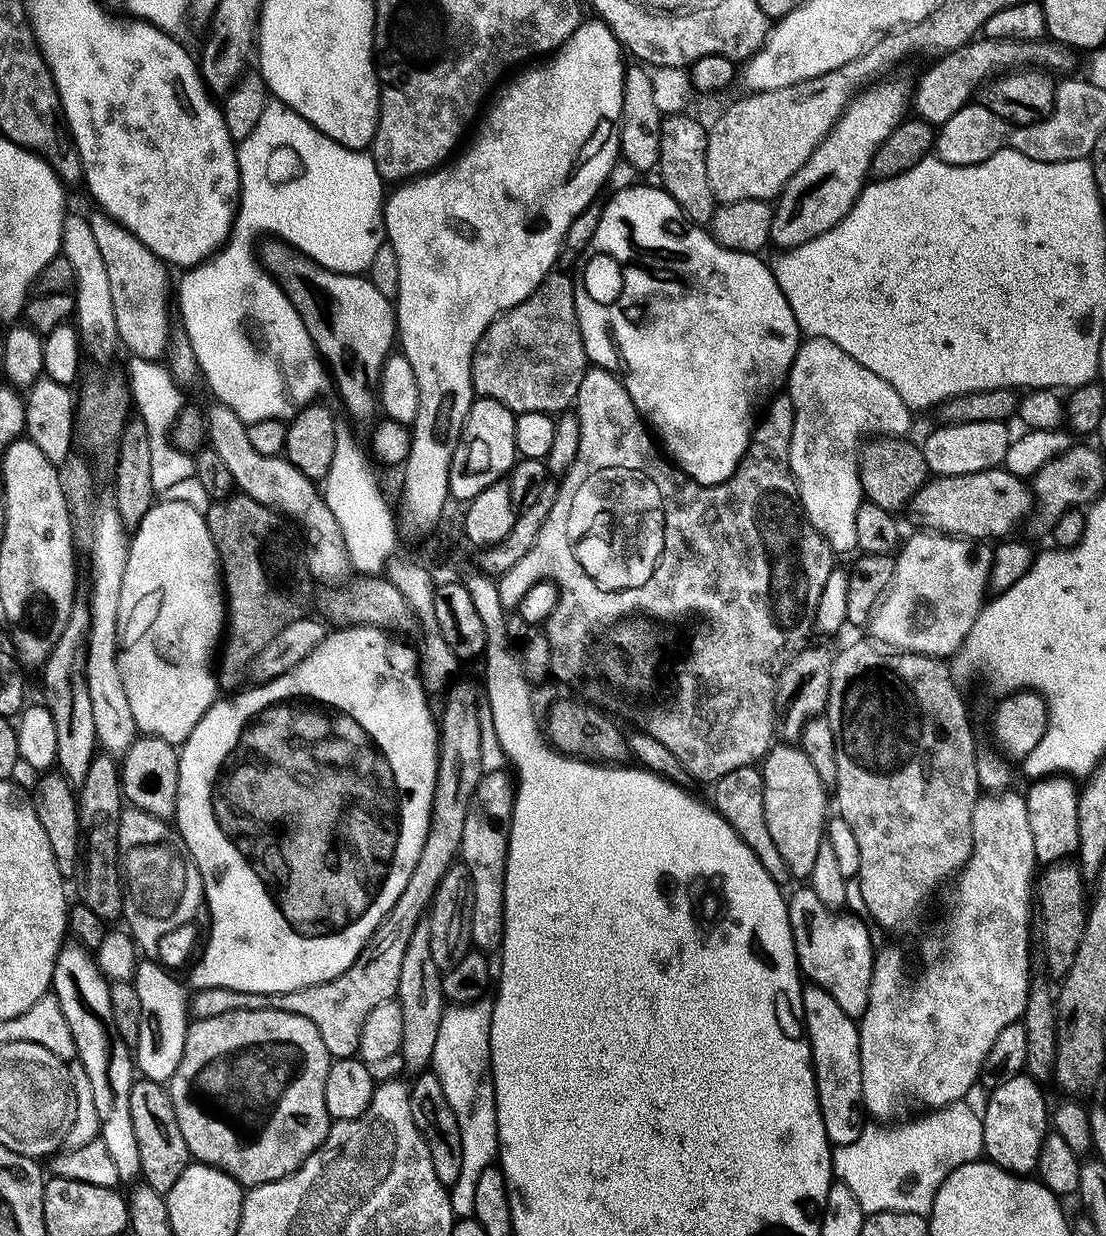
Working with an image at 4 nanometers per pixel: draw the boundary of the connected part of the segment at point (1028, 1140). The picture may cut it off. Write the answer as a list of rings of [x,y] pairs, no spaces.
[[[1031,1075],[1012,1076],[1006,1082],[1002,1082],[997,1088],[991,1089],[987,1093],[988,1105],[982,1108],[984,1156],[1002,1170],[1017,1174],[1031,1173],[1037,1167],[1044,1137],[1050,1132],[1050,1104],[1044,1101],[1043,1090],[1028,1076]]]

